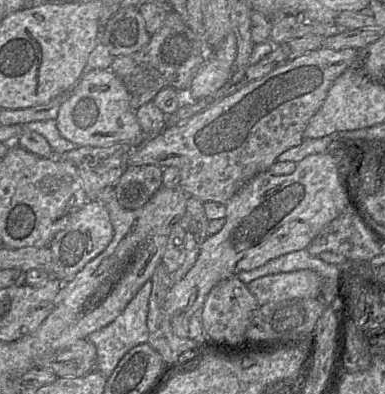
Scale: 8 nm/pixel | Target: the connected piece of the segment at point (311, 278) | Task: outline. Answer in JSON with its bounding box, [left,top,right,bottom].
[247,270,322,306]

